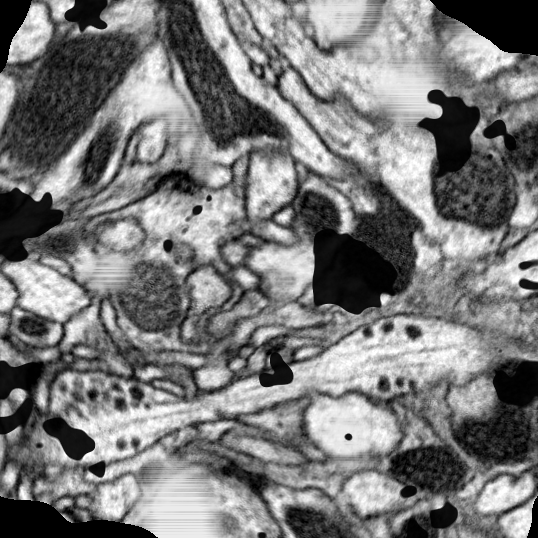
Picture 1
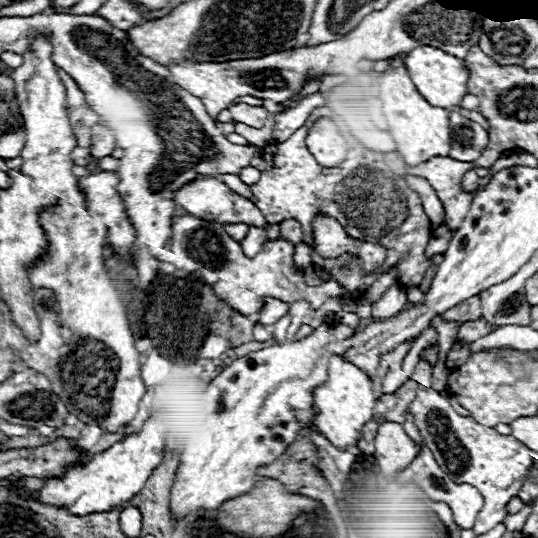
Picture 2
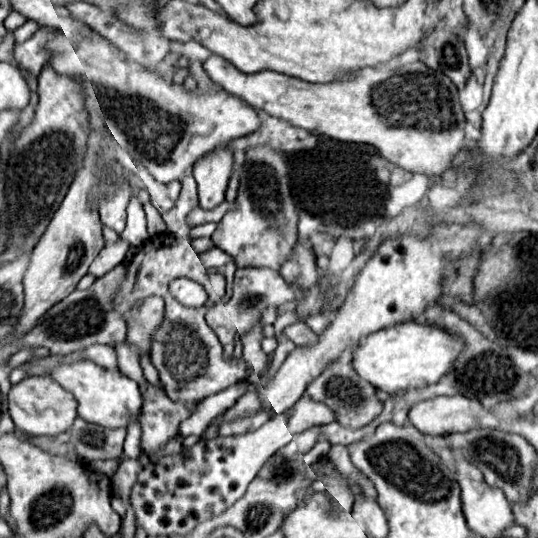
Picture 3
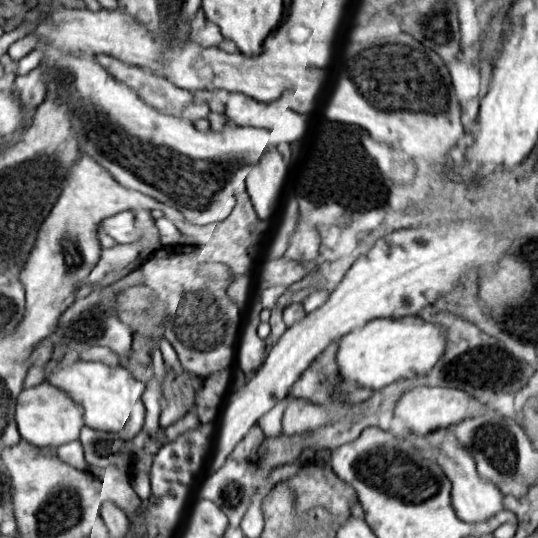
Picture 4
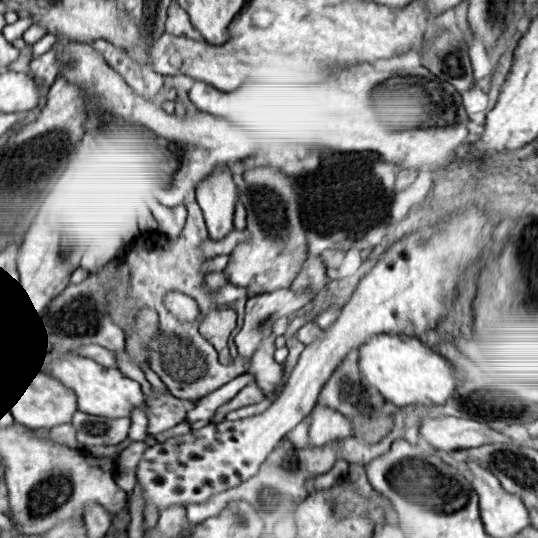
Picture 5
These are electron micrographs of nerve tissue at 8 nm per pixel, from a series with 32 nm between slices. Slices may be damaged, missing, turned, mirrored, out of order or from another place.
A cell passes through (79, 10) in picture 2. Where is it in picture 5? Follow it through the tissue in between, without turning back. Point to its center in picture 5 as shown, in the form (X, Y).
(49, 41)

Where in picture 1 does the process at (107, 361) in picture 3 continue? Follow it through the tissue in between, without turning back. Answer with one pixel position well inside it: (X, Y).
(58, 264)

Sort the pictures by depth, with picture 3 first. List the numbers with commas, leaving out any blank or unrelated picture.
3, 5, 4, 1, 2

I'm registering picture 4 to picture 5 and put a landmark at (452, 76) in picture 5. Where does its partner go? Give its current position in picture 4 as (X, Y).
(438, 44)

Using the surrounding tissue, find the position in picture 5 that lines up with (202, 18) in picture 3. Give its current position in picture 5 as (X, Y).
(185, 50)

